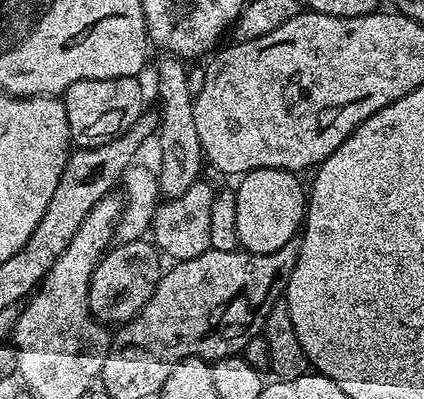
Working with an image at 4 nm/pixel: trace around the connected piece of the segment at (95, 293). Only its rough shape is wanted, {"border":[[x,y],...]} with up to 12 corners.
{"border":[[152,240],[122,241],[89,280],[89,311],[124,323],[163,272]]}

